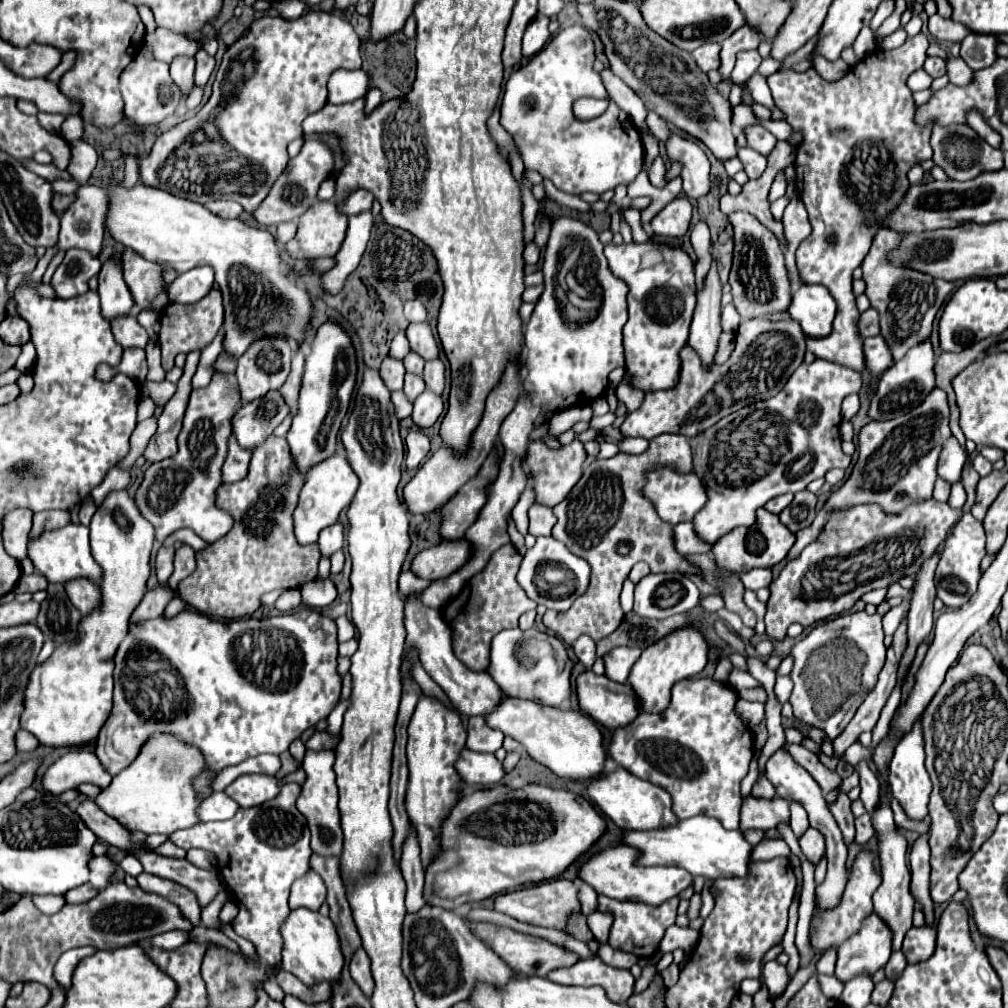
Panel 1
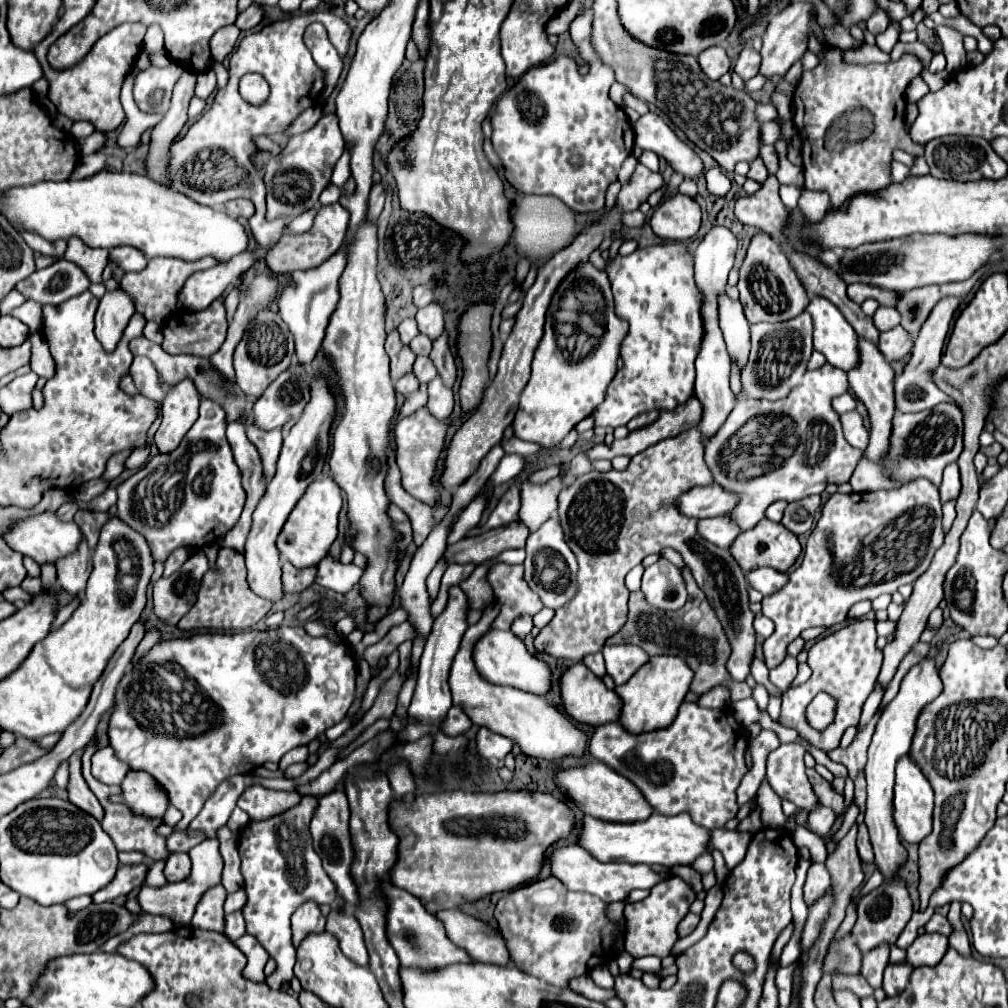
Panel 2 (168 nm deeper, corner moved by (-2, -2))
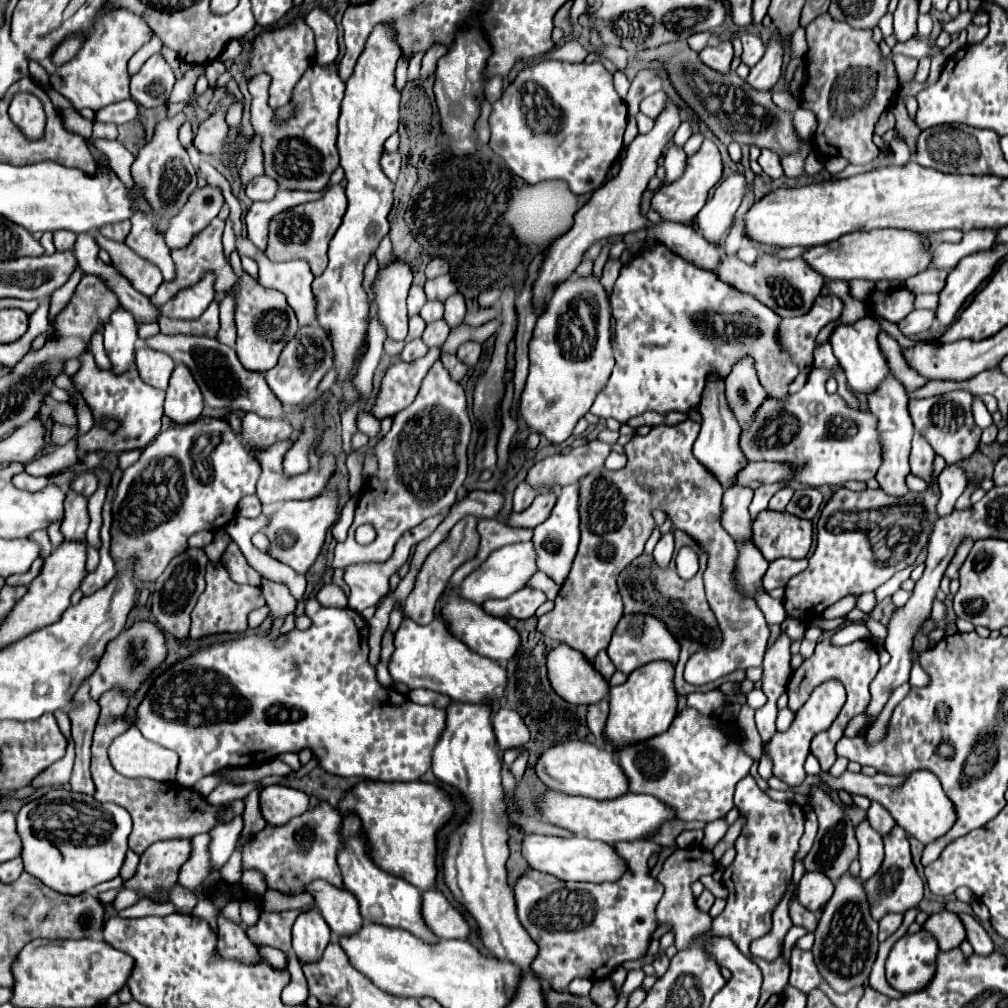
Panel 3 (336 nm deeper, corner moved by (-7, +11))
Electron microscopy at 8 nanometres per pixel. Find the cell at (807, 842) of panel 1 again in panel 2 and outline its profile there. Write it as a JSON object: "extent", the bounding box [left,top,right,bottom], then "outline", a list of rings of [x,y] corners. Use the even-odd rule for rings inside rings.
{"extent":[803,864,831,906],"outline":[[[811,864],[809,872],[807,872],[805,886],[803,886],[803,900],[805,900],[805,904],[813,906],[817,900],[821,900],[829,886],[831,886],[831,882],[829,882],[825,864]]]}

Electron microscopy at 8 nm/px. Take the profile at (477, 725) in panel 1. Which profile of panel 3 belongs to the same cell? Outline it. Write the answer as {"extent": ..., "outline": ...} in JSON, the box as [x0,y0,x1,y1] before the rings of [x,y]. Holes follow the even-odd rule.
{"extent":[492,709,528,751],"outline":[[[498,709],[498,713],[492,717],[492,727],[496,735],[496,743],[502,751],[522,747],[528,739],[528,727],[524,725],[522,717],[512,709]]]}

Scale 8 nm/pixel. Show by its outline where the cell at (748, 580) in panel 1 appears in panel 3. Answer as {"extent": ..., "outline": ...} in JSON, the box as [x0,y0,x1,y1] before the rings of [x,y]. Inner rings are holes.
{"extent":[762,557,808,591],"outline":[[[786,557],[776,559],[776,561],[770,563],[768,571],[764,573],[762,585],[764,585],[766,591],[776,589],[776,587],[784,587],[790,577],[798,575],[806,567],[808,567],[808,561],[806,559],[786,559]]]}

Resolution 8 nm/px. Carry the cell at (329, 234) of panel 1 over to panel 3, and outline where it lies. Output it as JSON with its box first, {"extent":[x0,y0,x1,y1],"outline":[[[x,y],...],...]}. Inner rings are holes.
{"extent":[266,185,346,275],"outline":[[[334,185],[326,191],[326,195],[318,201],[298,205],[290,211],[280,213],[270,223],[270,239],[266,247],[266,255],[272,261],[292,261],[292,259],[306,259],[314,275],[322,275],[328,265],[328,243],[332,235],[340,227],[340,219],[346,211],[346,195],[342,185]]]}

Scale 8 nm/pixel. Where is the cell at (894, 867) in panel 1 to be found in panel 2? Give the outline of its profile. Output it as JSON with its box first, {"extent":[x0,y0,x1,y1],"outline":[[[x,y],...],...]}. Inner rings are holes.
{"extent":[865,658,943,878],"outline":[[[931,658],[921,660],[915,664],[907,676],[901,682],[899,694],[889,702],[889,706],[883,710],[883,716],[879,718],[879,724],[873,734],[873,742],[869,746],[865,776],[867,776],[867,802],[865,802],[865,824],[871,834],[871,844],[875,850],[875,864],[883,872],[885,878],[897,876],[899,866],[905,862],[905,848],[899,842],[899,834],[895,832],[895,824],[891,820],[891,796],[893,796],[893,780],[895,780],[895,764],[901,756],[909,752],[911,736],[915,734],[915,720],[919,712],[933,702],[943,690],[943,684],[937,674],[937,666]]]}

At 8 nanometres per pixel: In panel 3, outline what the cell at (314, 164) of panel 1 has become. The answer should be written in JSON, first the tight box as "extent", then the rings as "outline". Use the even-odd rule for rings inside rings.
{"extent":[248,65,344,191],"outline":[[[312,65],[294,89],[292,101],[298,105],[296,117],[280,127],[274,127],[274,111],[268,107],[270,82],[271,77],[268,73],[258,73],[248,83],[248,91],[252,95],[252,125],[256,129],[256,135],[262,137],[266,175],[276,179],[280,187],[290,191],[320,191],[326,187],[332,171],[338,167],[340,161],[336,149],[336,119],[340,115],[340,103],[344,97],[344,81],[338,77],[336,65]]]}

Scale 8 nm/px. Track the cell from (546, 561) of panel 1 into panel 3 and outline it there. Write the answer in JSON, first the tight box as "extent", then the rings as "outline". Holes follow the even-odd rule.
{"extent":[532,483,580,587],"outline":[[[574,483],[574,485],[566,485],[566,487],[560,489],[558,501],[552,509],[552,515],[544,523],[534,527],[532,543],[536,547],[538,571],[552,577],[552,581],[558,583],[558,587],[564,585],[564,579],[568,577],[568,571],[570,571],[572,561],[574,561],[576,551],[578,551],[578,541],[580,541],[578,521],[580,521],[580,515],[578,515],[578,485]]]}

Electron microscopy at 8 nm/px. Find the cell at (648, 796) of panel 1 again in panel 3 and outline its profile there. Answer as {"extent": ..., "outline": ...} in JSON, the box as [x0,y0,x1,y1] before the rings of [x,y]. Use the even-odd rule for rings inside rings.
{"extent":[536,741,628,799],"outline":[[[568,741],[550,747],[538,759],[536,773],[550,789],[566,795],[580,795],[590,799],[616,799],[616,795],[628,793],[628,779],[624,779],[624,771],[620,771],[620,765],[614,759],[612,751],[586,741]]]}

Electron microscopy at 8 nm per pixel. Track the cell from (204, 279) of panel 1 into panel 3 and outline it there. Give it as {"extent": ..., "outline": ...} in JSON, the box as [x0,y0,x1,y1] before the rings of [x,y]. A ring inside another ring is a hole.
{"extent":[162,273,216,319],"outline":[[[208,273],[196,285],[182,289],[162,307],[162,315],[174,317],[174,319],[200,317],[206,311],[206,307],[214,301],[214,281],[216,277]]]}

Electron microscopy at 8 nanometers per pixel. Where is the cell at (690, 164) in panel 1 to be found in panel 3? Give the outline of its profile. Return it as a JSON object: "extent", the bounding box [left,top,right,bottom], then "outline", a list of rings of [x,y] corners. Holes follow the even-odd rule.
{"extent":[640,91,668,119],"outline":[[[658,91],[640,103],[640,111],[646,117],[656,119],[656,115],[660,115],[660,111],[664,111],[664,103],[668,103],[668,95],[664,91]]]}

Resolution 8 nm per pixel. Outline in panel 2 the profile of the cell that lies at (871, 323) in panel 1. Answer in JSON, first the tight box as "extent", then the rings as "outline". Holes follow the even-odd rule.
{"extent":[873,306,901,332],"outline":[[[879,306],[879,310],[877,310],[875,316],[873,316],[873,322],[875,322],[875,326],[877,326],[881,332],[887,332],[887,330],[895,328],[895,326],[901,322],[901,314],[899,314],[895,308]]]}

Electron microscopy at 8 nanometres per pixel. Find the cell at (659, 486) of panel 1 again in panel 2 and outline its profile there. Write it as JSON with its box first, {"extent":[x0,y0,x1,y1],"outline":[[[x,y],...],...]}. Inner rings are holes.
{"extent":[679,484,739,518],"outline":[[[711,484],[707,488],[693,488],[685,492],[679,500],[679,510],[691,518],[711,518],[733,512],[739,496],[731,490],[725,490],[719,484]]]}

